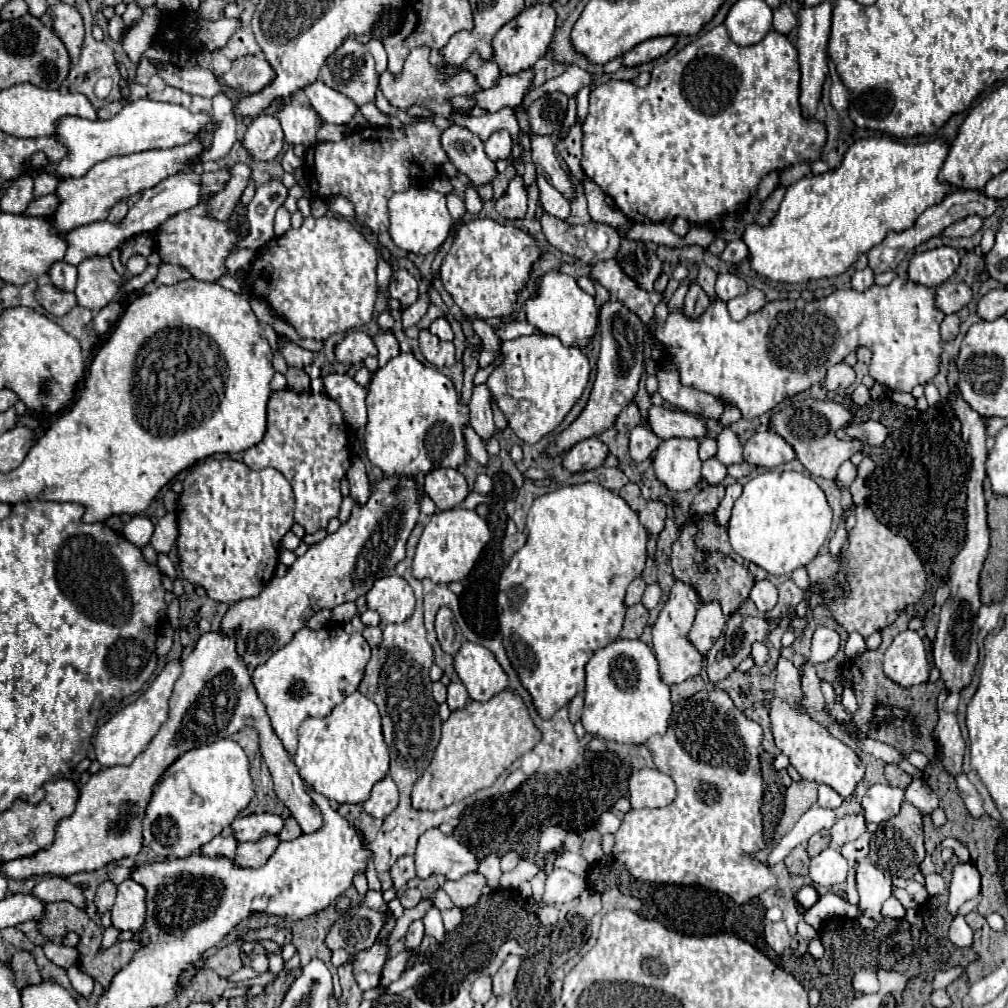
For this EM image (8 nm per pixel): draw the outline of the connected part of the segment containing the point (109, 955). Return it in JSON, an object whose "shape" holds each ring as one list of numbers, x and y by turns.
{"shape":[[92,933,82,939,78,945,80,967,106,989,112,977,132,959,132,953,138,949,138,941,116,941,106,951,100,951,100,941,102,933]]}

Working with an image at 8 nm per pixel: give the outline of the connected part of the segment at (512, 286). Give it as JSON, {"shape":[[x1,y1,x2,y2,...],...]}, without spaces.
{"shape":[[474,219,474,221,460,227,454,245,450,247,448,255,442,261,440,279,442,279,444,289,450,293,454,303,460,307,460,311,470,321,472,319,486,321,486,319,496,317,504,323,510,323,510,321,514,321,512,313,516,309,518,293,522,289,526,289,526,283,530,279,530,271,532,271,534,263,540,259,540,255,542,255,542,251,538,249,532,235,524,233,516,225,502,225,498,221,492,221,492,219]]}

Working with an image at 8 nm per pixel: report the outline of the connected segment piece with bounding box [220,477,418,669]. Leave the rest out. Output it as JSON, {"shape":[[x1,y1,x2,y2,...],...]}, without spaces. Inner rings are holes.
{"shape":[[380,479,376,481,376,485,372,487,372,495,368,499,366,505,354,505,350,519,340,525,340,529,332,535,328,535,324,541,312,545,302,557,298,557,294,561,294,565,288,569,288,573,284,577,274,577,258,597,252,599,242,599,238,603,234,603,222,617,220,623,220,633,226,637,236,637,236,649,238,649,238,657,242,657,242,661,246,663,246,667,256,669,258,665,262,665,272,653,276,653,278,649,282,649,284,645,290,643,290,639,294,637,296,631,300,631,306,621,312,617,314,611,318,609,332,609,340,603,346,601,356,601,360,595,366,595,374,581,382,579,388,575,388,571,404,559,404,545,408,541,410,531,414,529,418,519,418,497,416,497,416,489,414,489,414,481,412,479],[402,485,400,491,394,495,394,487]]}

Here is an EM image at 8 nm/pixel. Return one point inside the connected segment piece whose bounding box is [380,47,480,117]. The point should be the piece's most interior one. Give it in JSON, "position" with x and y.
{"position":[420,84]}

